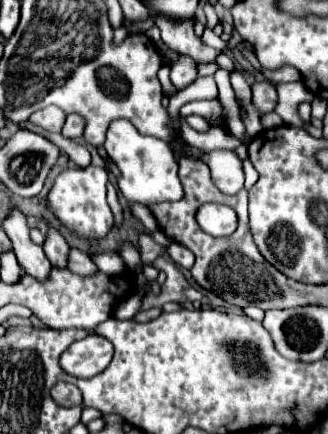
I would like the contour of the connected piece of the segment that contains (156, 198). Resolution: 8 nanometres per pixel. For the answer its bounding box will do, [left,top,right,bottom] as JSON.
[104,120,184,206]

